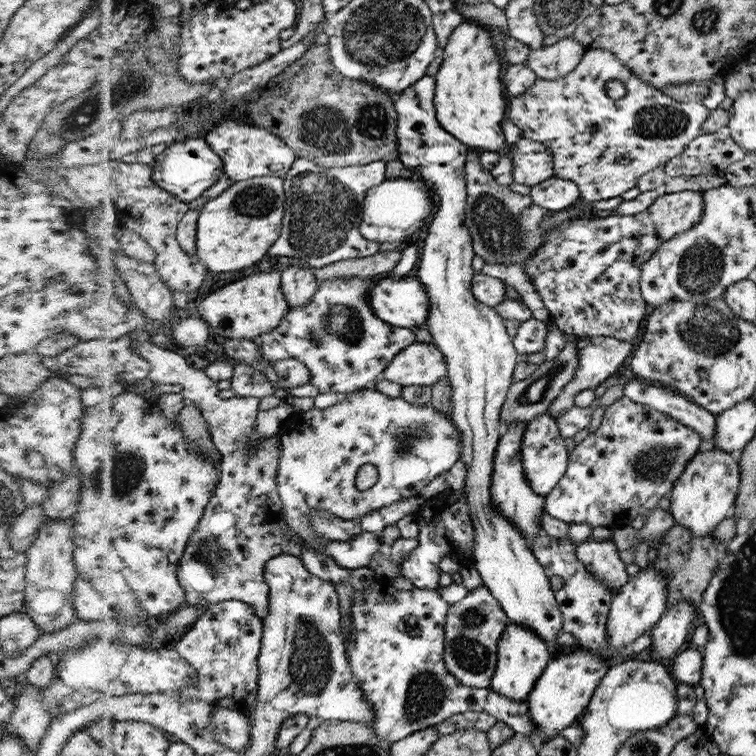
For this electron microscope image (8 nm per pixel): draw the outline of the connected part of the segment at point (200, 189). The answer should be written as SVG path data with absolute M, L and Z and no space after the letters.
M206 136L170 144L158 157L154 166L154 180L158 186L170 190L174 196L188 203L205 195L208 189L212 189L222 177L226 176L225 159L213 149Z

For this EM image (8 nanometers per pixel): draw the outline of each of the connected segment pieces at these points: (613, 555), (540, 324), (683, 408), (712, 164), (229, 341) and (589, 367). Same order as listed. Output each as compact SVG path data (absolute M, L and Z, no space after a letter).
M591 539L577 544L578 558L597 580L603 580L605 586L613 590L613 595L629 580L619 553L612 540L598 542Z
M534 317L520 323L513 339L517 353L521 356L542 352L548 341L548 331L546 322L534 319Z
M634 378L624 385L624 395L634 402L648 405L666 413L702 436L703 447L714 448L716 415L698 406L691 399L668 387L657 387L653 382Z
M728 125L712 134L700 134L681 153L666 162L664 174L673 176L698 176L710 174L725 176L725 170L736 161L741 161L747 150L738 145Z
M228 337L225 338L225 352L236 361L246 361L250 365L260 369L262 373L268 375L268 378L275 384L276 388L281 390L285 388L280 374L272 364L268 364L264 360L264 354L260 350L260 346L255 340L246 339L244 337Z
M583 337L582 339L578 339L575 345L578 347L578 357L580 357L578 363L580 363L580 366L576 370L574 380L568 382L564 386L564 390L548 406L546 413L554 418L558 418L558 415L566 412L575 405L574 397L581 390L594 390L597 386L602 385L602 382L610 375L614 374L614 372L616 373L618 367L630 356L630 352L632 352L635 346L635 344L630 344L630 342L612 337Z

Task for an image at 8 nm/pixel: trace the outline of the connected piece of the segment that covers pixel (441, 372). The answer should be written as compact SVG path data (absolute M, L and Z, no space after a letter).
M416 342L401 350L381 376L400 386L431 387L445 378L446 369L445 355L436 344Z

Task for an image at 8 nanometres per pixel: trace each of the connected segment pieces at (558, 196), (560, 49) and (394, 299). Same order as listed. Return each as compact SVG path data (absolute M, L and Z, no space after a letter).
M552 177L536 186L531 187L530 194L538 206L546 210L559 211L568 208L572 202L576 202L578 185L572 179Z
M564 38L547 48L531 50L524 63L538 79L559 79L574 70L585 50L572 38Z
M390 276L381 279L374 278L368 301L370 301L370 307L379 319L383 319L387 323L393 323L394 326L416 331L419 326L424 327L426 322L429 321L429 293L425 288L425 283L420 282L417 278L396 279Z

